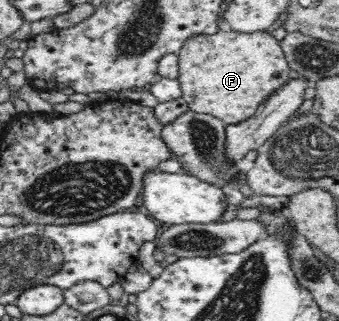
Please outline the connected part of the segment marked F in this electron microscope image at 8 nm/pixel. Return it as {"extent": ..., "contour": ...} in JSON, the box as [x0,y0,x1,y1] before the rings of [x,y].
{"extent":[176,29,291,125],"contour":[[[231,29],[219,30],[216,34],[192,35],[184,41],[176,55],[178,65],[176,79],[181,86],[181,98],[184,99],[189,110],[219,118],[226,125],[250,118],[256,112],[256,107],[268,98],[275,88],[290,79],[288,72],[291,66],[284,56],[279,40],[272,37],[269,30],[241,33]]]}

